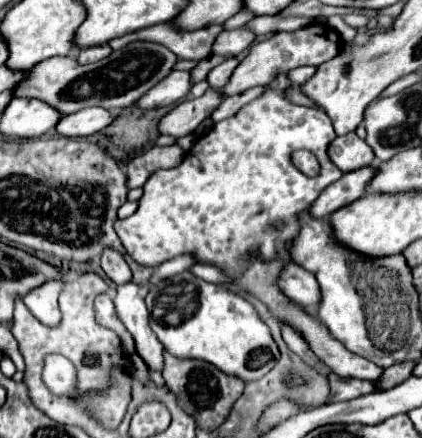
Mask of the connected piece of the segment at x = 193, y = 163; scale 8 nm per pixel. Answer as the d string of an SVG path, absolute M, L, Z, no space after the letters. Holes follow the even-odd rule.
M282 73L268 85L268 91L262 97L244 105L234 117L214 123L210 133L198 137L194 149L186 153L186 159L178 167L158 169L152 173L142 187L144 193L138 201L136 213L126 219L118 219L116 233L128 255L144 267L158 267L160 263L186 253L192 255L198 263L220 267L234 287L260 299L280 323L292 325L304 337L310 351L320 361L324 361L332 373L338 377L374 381L382 375L378 365L350 353L338 339L332 337L332 333L316 315L304 311L278 287L278 279L284 267L294 263L290 257L290 241L294 241L300 231L298 215L320 195L322 189L342 177L342 171L328 157L328 145L336 139L330 117L318 107L302 107L290 103L284 97L286 87L290 87L290 81ZM296 149L308 149L316 155L320 163L320 173L316 177L308 177L296 169L292 163L292 153Z

